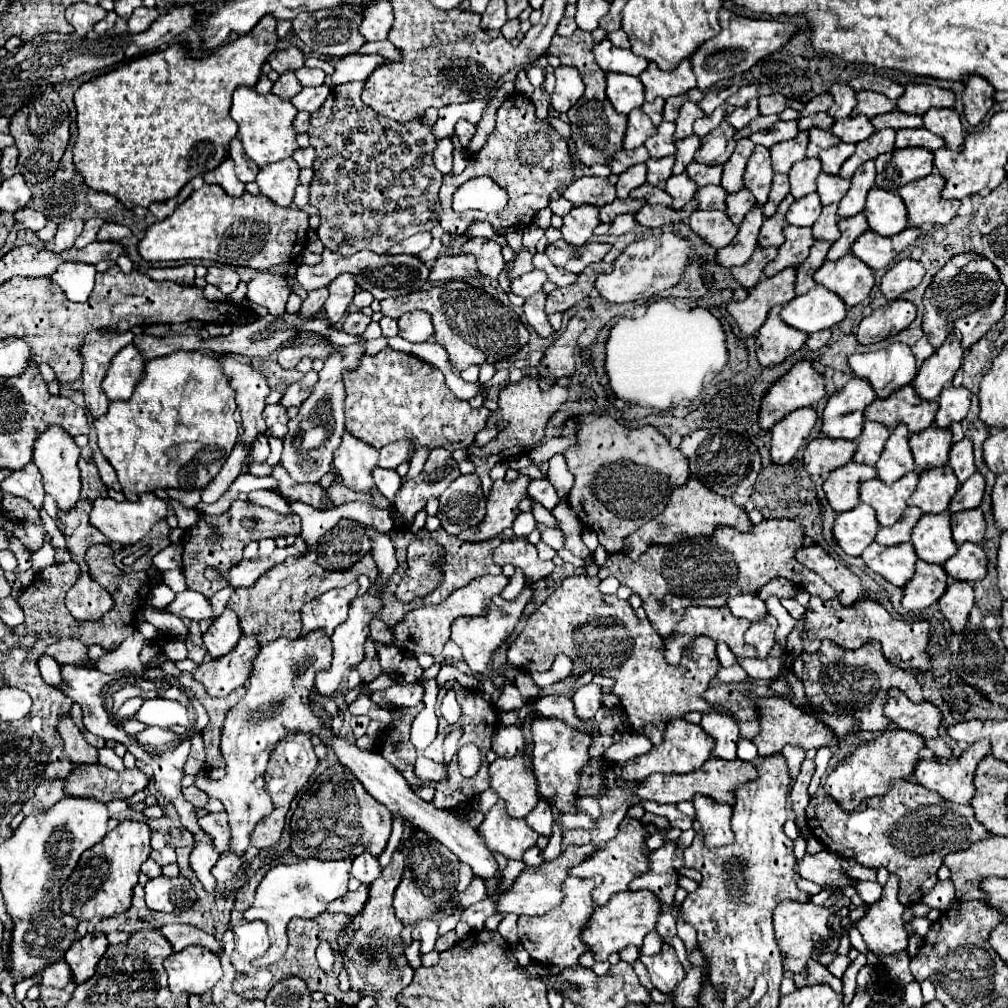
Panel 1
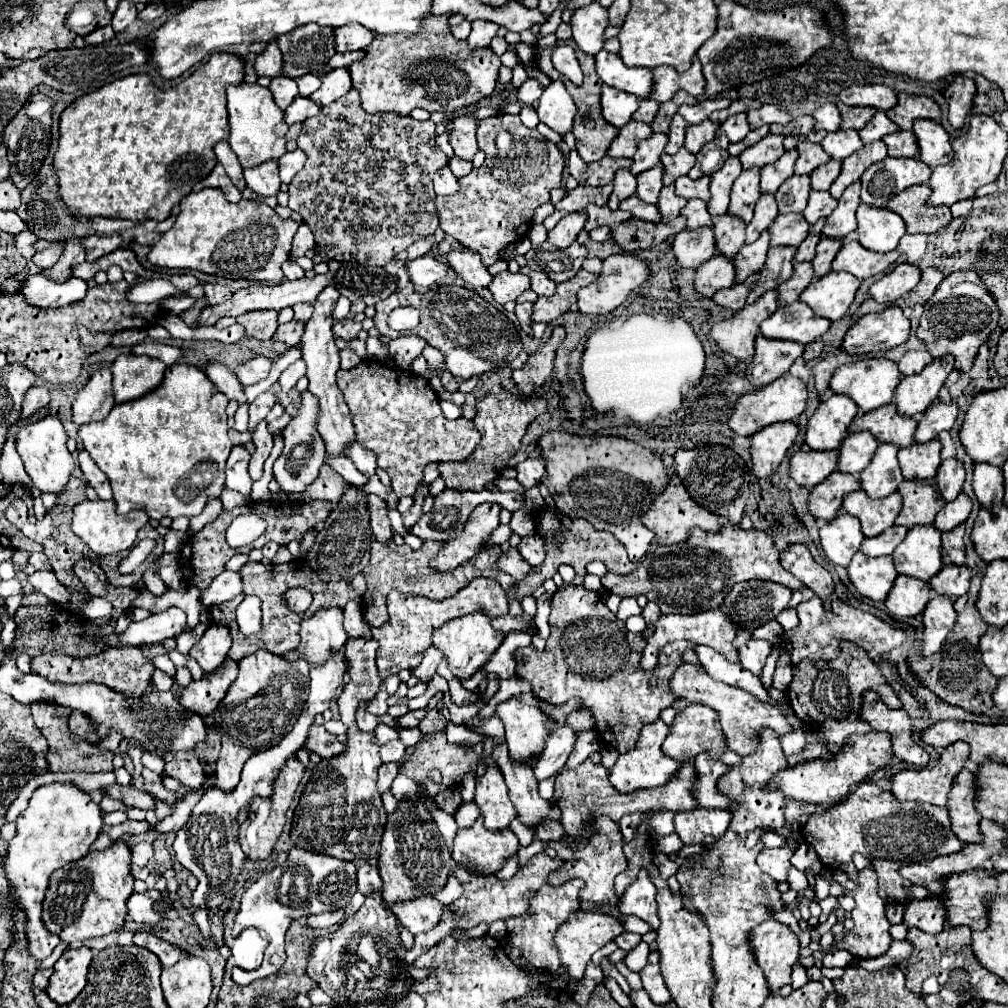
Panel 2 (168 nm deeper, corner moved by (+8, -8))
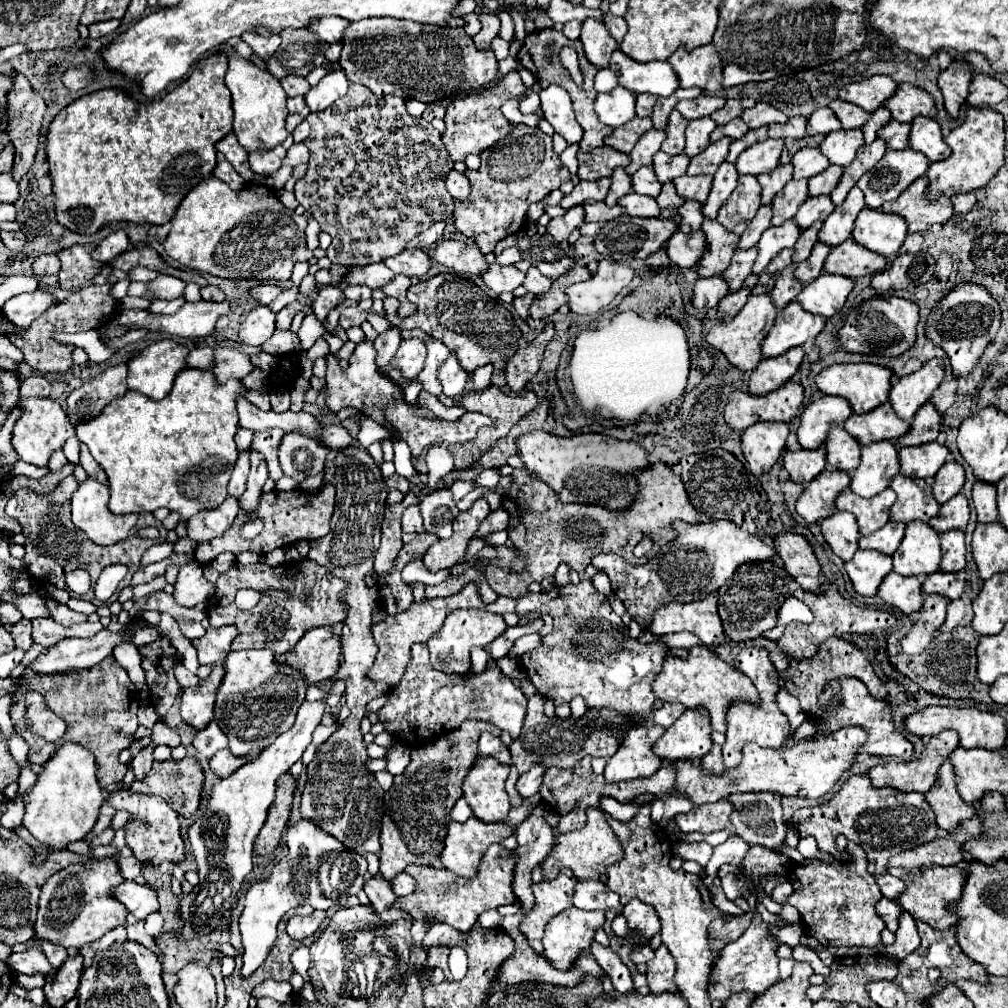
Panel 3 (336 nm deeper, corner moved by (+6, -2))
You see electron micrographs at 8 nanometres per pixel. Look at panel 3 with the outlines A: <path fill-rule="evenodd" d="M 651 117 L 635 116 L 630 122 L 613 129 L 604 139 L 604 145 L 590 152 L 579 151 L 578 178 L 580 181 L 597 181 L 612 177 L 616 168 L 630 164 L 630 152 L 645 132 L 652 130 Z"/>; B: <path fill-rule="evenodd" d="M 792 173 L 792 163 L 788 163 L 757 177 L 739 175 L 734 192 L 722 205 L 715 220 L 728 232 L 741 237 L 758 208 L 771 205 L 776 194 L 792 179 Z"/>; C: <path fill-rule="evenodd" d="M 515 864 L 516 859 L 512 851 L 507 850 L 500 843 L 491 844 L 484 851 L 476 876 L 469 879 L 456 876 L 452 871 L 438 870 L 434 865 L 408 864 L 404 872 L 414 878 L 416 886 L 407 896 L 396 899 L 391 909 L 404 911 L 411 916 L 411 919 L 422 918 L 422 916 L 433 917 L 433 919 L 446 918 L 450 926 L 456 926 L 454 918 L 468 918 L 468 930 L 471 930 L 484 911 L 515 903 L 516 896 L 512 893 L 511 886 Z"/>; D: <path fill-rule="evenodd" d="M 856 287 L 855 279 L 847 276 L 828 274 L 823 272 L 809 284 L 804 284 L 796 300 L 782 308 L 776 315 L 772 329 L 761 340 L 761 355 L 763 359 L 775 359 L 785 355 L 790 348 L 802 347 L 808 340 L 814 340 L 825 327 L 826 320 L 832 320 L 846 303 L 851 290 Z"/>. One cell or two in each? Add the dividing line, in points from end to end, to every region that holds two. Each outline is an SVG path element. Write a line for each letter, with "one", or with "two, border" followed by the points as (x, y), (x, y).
A: two, border (604, 145), (609, 145), (628, 155)
B: two, border (757, 177), (756, 179), (760, 187), (761, 204)
C: one
D: two, border (794, 301), (797, 301), (806, 311), (816, 313), (825, 320)

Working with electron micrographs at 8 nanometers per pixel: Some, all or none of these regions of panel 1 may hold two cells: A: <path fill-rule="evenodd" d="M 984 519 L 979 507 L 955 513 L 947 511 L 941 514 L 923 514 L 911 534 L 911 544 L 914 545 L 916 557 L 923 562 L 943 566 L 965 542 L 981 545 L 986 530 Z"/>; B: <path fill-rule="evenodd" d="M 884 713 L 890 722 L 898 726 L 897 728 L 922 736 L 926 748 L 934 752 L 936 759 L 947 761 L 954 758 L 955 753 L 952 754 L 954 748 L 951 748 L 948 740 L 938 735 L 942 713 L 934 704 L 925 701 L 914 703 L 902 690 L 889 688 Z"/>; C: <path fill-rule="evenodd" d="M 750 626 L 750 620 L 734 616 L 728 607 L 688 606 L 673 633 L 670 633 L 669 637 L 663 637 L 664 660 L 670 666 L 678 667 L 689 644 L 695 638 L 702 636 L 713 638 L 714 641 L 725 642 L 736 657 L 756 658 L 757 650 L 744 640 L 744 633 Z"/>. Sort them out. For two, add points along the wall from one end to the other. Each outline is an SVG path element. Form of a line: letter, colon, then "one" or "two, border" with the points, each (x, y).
A: two, border (951, 513), (950, 528), (952, 539), (958, 546)
B: one
C: one

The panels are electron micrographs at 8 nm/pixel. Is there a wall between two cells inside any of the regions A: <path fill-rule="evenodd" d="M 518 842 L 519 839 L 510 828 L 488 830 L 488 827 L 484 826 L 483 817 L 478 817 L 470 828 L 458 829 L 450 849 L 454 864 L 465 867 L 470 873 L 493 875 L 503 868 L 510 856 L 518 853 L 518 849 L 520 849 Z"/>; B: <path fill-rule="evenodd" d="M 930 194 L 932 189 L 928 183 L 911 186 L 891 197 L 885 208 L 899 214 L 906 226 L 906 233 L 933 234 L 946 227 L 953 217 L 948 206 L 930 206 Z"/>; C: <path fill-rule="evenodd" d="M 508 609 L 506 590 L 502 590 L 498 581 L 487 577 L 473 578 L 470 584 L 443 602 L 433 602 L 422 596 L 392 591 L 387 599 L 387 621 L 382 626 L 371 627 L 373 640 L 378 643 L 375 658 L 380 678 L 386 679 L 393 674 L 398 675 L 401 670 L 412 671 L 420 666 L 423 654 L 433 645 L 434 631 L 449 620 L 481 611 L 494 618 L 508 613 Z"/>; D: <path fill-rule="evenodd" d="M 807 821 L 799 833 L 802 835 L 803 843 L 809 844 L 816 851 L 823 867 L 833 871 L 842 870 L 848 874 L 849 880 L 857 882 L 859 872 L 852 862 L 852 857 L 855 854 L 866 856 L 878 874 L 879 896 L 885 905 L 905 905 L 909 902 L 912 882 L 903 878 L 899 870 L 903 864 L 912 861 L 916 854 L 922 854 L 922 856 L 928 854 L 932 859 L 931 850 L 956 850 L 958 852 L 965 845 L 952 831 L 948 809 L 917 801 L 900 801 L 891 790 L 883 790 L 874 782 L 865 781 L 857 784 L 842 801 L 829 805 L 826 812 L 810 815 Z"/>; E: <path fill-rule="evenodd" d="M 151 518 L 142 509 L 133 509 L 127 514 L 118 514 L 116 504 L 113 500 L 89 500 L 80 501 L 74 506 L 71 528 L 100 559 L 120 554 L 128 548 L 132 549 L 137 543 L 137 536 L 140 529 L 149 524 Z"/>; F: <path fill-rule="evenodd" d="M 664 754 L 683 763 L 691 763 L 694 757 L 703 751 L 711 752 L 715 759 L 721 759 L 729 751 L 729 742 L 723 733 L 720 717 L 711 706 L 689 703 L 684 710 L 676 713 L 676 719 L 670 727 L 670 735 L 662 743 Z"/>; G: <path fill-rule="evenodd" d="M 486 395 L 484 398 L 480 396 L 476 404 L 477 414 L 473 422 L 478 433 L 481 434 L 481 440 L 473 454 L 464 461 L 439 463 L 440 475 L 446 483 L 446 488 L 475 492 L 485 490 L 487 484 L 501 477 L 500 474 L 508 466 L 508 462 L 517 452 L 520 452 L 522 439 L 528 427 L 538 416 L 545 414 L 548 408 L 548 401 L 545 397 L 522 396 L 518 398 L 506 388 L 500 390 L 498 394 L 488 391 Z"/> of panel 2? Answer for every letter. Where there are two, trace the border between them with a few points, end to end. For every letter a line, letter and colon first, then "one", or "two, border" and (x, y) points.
A: one
B: one
C: one
D: one
E: one
F: one
G: one

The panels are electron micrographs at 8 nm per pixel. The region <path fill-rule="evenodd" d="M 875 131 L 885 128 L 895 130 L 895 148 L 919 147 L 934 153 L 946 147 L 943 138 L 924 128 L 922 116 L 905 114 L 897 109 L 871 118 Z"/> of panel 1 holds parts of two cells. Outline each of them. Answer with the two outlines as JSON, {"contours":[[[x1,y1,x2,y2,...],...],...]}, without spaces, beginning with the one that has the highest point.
{"contours":[[[897,109,871,118,871,121,872,126,876,128,875,131,885,128,891,128,891,130,898,131,900,129,923,128,924,126,922,116,905,114,899,112]],[[926,128,900,129,895,134,895,148,919,147,934,153,935,150,946,147,943,138]]]}

